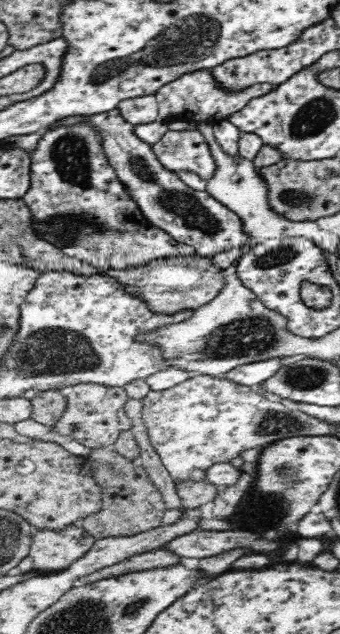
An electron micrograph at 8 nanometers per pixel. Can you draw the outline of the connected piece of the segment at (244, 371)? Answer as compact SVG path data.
M283 357L253 361L231 369L227 373L228 380L242 385L251 386L254 383L264 383L272 377L278 369L284 367Z

